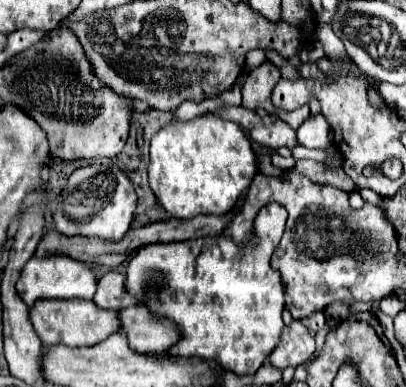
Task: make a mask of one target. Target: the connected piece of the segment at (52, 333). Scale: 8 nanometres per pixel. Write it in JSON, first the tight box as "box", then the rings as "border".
{"box":[30,300,122,346],"border":[[[56,300],[56,302],[36,302],[30,310],[32,324],[36,334],[40,336],[44,346],[52,344],[64,344],[64,346],[94,346],[100,340],[108,338],[108,334],[114,334],[122,328],[120,316],[114,310],[102,310],[90,302],[90,300]]]}

